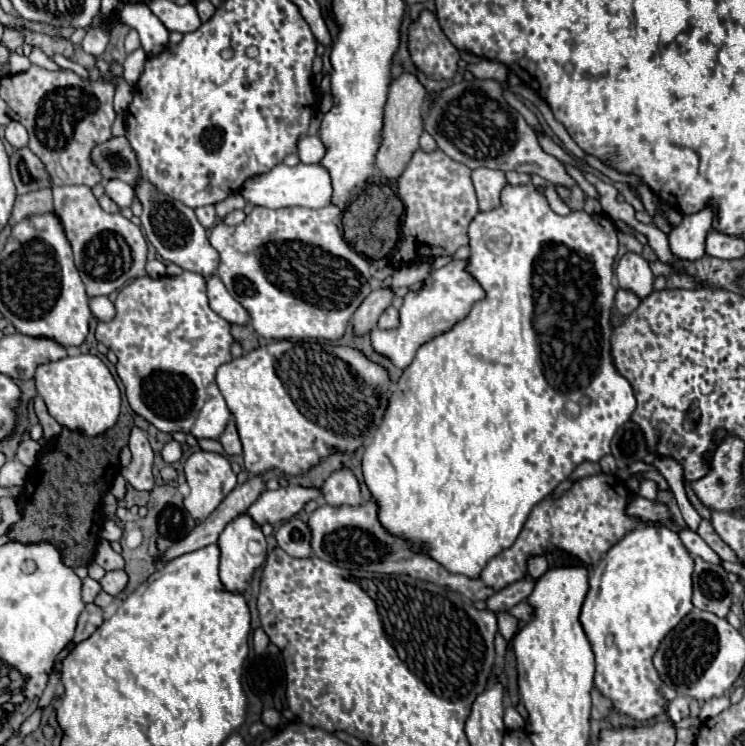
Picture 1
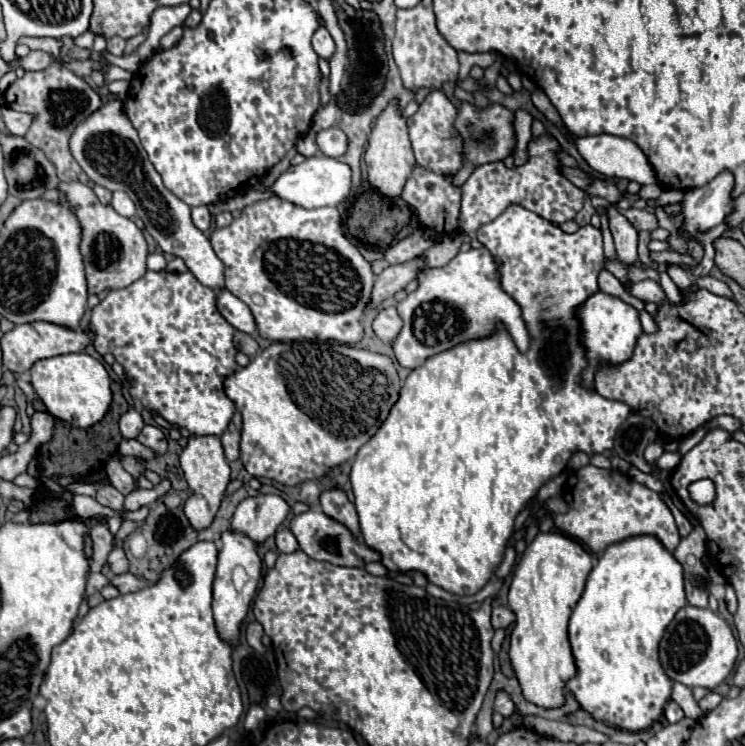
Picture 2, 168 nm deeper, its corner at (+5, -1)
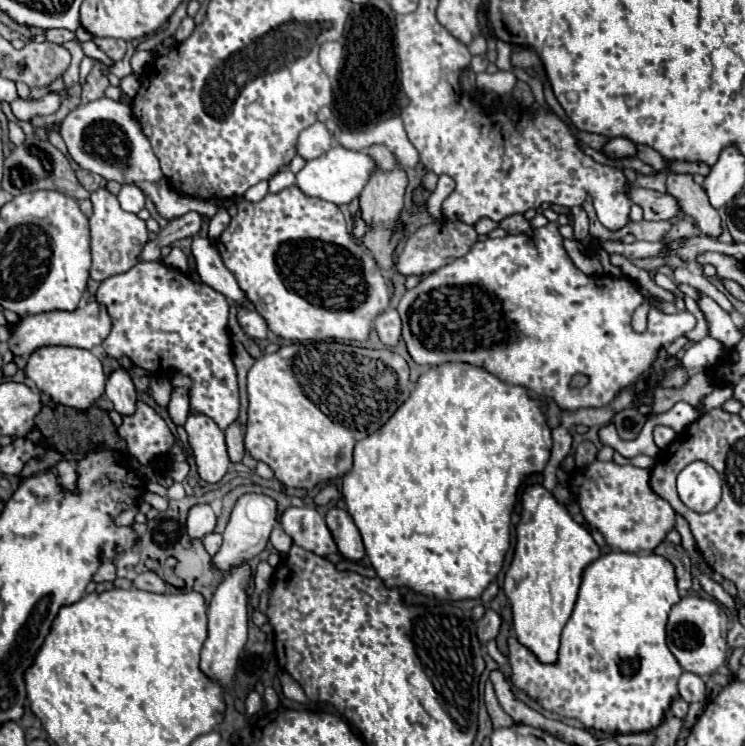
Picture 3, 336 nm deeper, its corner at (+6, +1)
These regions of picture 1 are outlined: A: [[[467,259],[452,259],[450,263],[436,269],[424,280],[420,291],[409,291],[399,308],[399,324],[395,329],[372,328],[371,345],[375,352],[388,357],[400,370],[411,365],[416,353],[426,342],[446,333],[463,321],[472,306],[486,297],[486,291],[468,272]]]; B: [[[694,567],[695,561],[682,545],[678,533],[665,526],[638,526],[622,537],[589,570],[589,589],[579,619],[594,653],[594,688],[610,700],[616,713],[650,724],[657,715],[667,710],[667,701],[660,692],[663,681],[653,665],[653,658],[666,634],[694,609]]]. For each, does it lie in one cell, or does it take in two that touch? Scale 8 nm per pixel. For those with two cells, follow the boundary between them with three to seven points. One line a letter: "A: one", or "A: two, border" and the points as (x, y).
A: one
B: one

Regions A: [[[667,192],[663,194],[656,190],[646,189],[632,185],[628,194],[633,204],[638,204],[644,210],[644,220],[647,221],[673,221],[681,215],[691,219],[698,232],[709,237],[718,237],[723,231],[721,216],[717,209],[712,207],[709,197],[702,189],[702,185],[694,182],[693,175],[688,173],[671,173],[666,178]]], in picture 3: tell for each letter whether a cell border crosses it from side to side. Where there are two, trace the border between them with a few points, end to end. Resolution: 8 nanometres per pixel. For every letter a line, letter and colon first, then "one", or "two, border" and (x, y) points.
A: two, border (667, 192), (670, 192), (678, 200), (681, 214)

